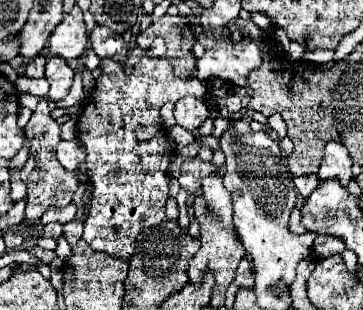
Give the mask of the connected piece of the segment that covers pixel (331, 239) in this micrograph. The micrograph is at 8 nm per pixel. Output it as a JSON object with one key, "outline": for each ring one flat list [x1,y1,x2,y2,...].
{"outline":[[318,236,314,240,314,256,316,258,328,258,334,254,342,254,344,250,346,250,346,246,336,236,322,236,322,238]]}

